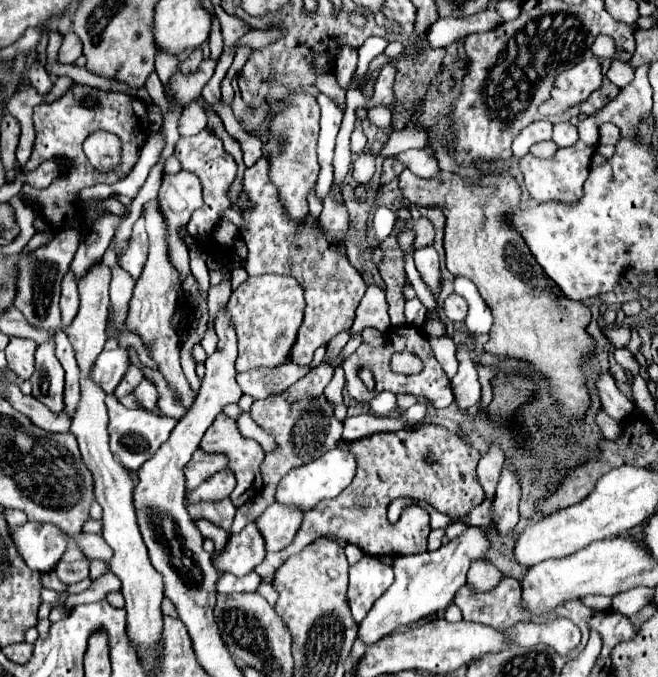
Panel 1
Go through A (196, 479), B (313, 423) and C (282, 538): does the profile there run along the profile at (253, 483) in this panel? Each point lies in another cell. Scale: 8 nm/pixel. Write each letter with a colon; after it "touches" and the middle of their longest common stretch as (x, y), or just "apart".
A: touches (215, 453)
B: touches (262, 483)
C: apart

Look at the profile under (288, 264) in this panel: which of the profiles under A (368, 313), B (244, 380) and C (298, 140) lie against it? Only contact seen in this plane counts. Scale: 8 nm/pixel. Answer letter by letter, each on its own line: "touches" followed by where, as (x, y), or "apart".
A: touches (357, 307)
B: touches (300, 364)
C: touches (277, 195)

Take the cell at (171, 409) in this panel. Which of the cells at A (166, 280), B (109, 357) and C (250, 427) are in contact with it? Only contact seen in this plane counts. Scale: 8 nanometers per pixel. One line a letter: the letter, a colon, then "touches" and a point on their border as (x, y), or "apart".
A: touches (170, 390)
B: touches (128, 356)
C: apart

